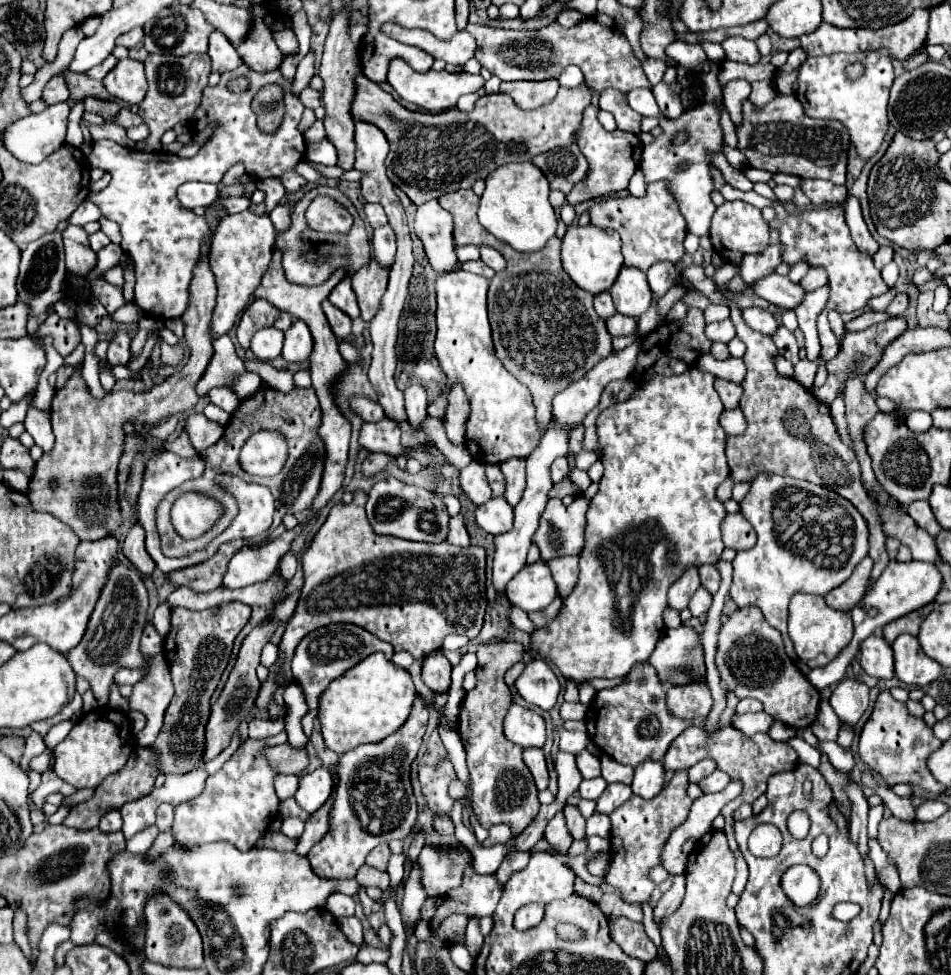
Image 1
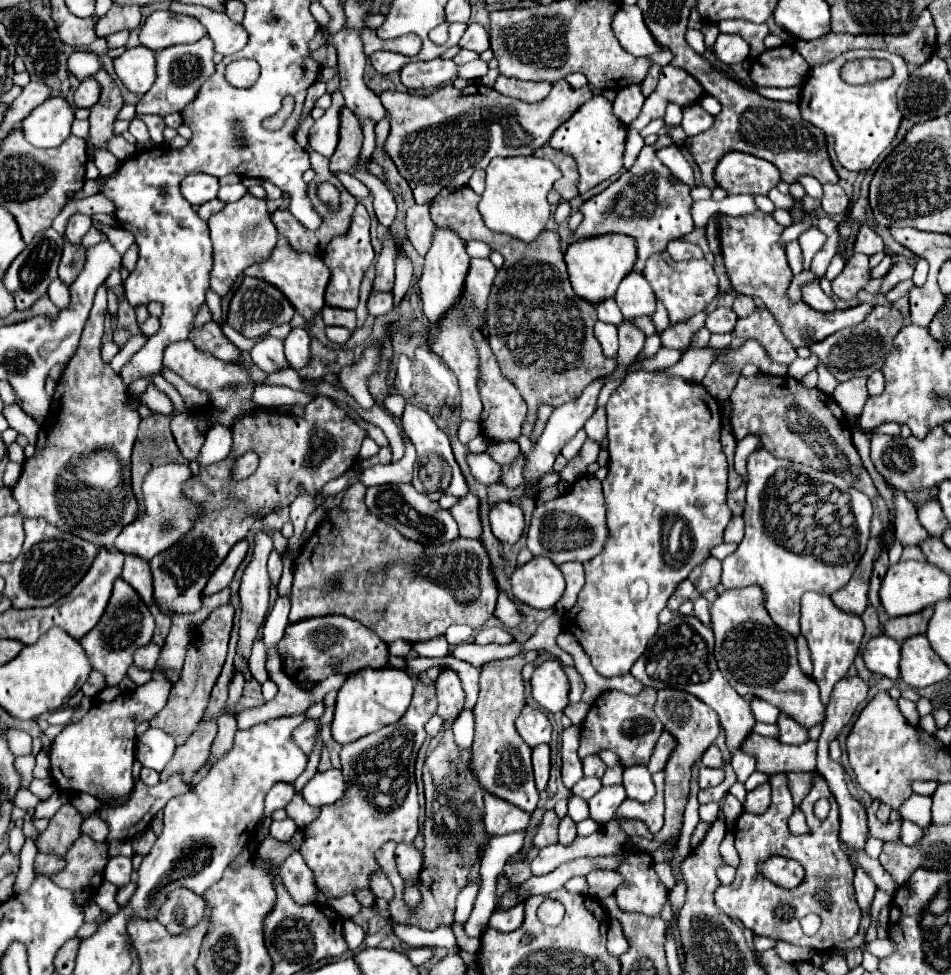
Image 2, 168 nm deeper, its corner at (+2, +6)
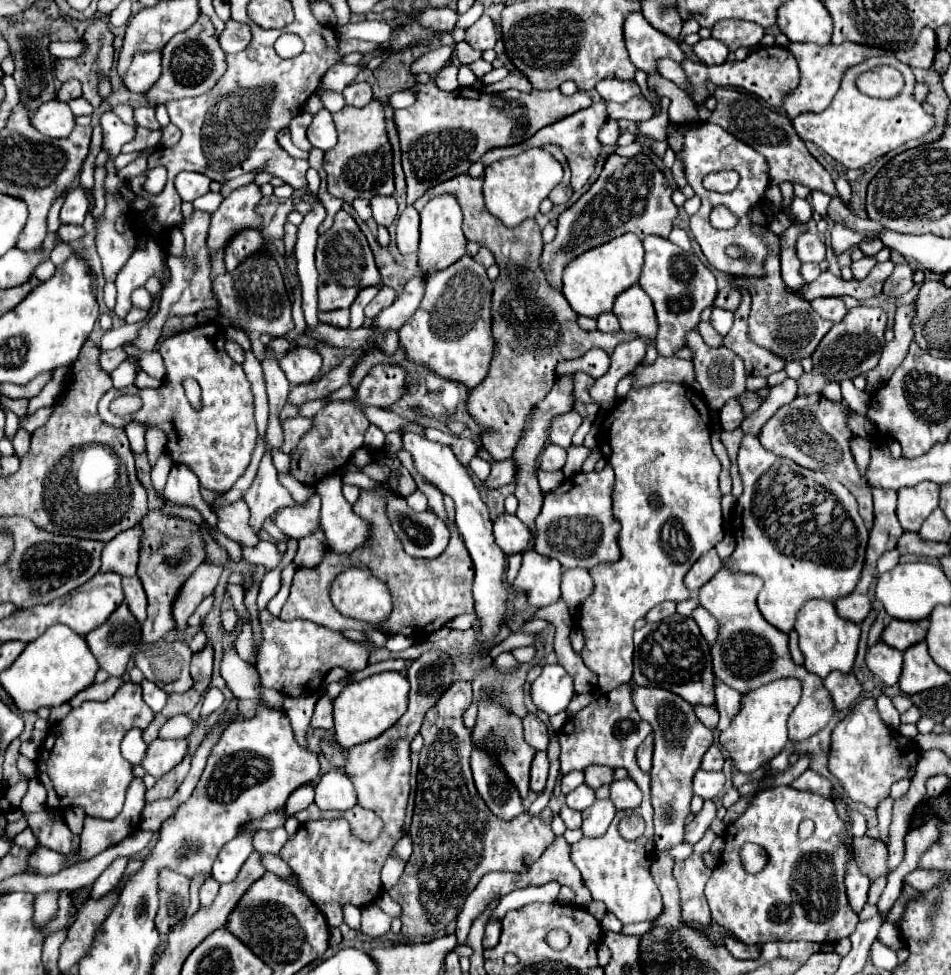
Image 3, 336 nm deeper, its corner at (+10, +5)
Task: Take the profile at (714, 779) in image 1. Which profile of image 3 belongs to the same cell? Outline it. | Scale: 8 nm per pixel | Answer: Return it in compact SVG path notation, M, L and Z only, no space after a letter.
M699 769L693 779L693 791L695 791L695 795L699 795L703 799L717 797L723 791L723 785L725 785L725 775L721 771L709 773L709 771Z

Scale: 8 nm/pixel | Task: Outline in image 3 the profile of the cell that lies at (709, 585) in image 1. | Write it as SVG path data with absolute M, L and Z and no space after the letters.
M715 549L701 555L693 565L693 569L689 569L689 573L685 575L685 585L691 589L691 593L697 593L719 571L721 563L723 559L717 555Z

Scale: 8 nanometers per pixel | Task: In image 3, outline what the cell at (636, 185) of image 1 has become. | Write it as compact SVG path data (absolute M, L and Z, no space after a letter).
M607 119L603 125L601 125L601 129L599 129L599 135L597 135L597 139L603 143L603 145L617 145L617 139L619 139L619 135L621 135L621 131L619 131L619 125L617 125L617 121L613 121L613 119Z

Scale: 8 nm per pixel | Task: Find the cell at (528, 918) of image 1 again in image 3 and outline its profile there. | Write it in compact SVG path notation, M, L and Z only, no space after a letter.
M489 921L485 927L485 937L483 937L483 949L491 949L497 945L501 935L501 923L499 921Z

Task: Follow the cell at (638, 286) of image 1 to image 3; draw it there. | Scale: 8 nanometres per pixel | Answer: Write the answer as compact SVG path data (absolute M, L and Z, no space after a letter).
M639 285L629 287L617 297L613 313L619 319L623 331L637 333L637 337L641 339L657 337L657 319L653 303Z

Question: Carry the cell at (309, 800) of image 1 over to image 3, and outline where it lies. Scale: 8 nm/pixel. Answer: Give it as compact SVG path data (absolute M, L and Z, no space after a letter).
M337 769L325 773L315 785L315 805L327 811L347 811L357 805L357 791L347 775Z

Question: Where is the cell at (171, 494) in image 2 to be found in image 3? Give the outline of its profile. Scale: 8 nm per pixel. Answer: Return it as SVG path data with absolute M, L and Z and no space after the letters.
M133 527L113 537L113 541L105 543L101 555L101 571L133 577L139 561L139 535L141 535L141 527Z

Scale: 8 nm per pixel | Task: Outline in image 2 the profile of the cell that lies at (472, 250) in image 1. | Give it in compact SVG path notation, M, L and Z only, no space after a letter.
M475 240L465 242L465 250L467 250L467 254L469 254L471 258L485 258L485 256L491 254L491 248L489 248L487 244L483 244L483 242L475 242Z

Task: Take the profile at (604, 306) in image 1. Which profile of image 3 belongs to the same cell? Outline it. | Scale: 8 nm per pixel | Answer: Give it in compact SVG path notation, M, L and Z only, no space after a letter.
M603 313L599 319L597 319L597 329L603 331L603 333L613 333L613 331L619 331L619 321L613 313Z

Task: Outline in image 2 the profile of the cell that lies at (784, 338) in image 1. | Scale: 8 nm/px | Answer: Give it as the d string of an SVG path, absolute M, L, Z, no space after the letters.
M757 308L757 312L753 312L751 316L737 320L733 334L743 340L753 338L753 340L761 342L775 362L791 364L797 358L793 344L789 344L789 340L785 340L785 334L781 332L777 320L771 316L771 312L767 312L763 308Z

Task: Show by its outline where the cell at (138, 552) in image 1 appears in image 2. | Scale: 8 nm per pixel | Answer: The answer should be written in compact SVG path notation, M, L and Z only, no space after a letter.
M125 556L121 576L125 582L129 582L139 592L145 604L153 602L153 576L151 576L149 562L139 560L139 556Z

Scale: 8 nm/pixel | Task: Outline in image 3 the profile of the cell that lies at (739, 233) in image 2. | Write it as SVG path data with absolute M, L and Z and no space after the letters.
M771 231L765 233L765 239L771 245L771 255L765 261L765 277L743 277L745 287L751 293L753 305L749 313L749 339L755 345L761 345L763 349L769 349L771 353L777 353L779 357L785 357L785 361L795 361L803 357L811 357L817 349L819 341L827 335L827 331L833 327L831 321L821 319L809 301L797 297L795 293L789 293L789 289L783 285L781 271L779 271L779 237Z

